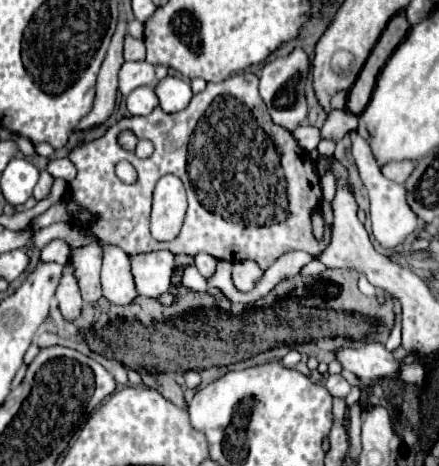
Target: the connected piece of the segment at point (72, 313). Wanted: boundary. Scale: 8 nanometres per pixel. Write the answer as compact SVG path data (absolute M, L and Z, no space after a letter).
M69 263L65 265L65 271L63 271L61 283L57 287L55 299L59 303L59 311L61 311L61 315L63 315L65 321L75 321L81 315L83 299L79 295L79 287L77 287L75 275L71 273L71 265Z

